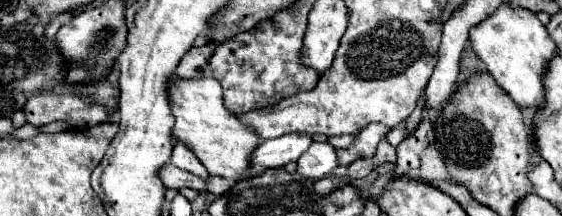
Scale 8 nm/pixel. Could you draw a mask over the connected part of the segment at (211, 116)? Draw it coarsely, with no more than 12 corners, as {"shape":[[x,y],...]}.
{"shape":[[173,77],[173,135],[209,175],[247,179],[259,133],[213,79]]}

